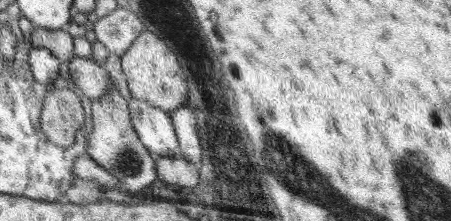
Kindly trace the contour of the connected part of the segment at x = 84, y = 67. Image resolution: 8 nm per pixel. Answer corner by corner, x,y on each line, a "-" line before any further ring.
74,55
70,61
68,67
70,68
71,86
79,87
91,100
107,94
108,88
114,88
108,72
91,58

